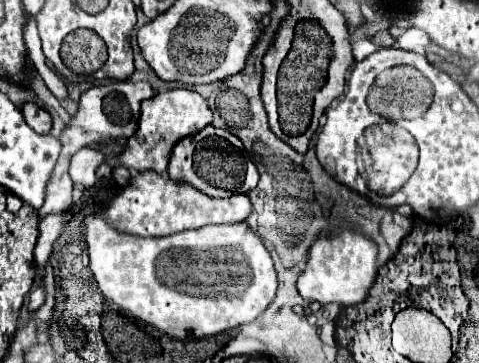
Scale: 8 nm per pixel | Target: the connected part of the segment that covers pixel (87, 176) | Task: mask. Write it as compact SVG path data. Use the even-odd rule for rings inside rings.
M84 147L70 157L70 179L82 187L92 187L96 179L96 169L106 163L106 153L102 149Z

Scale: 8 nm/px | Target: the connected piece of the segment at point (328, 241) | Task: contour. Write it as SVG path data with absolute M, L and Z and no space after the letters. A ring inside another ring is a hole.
M336 229L334 237L318 235L310 247L306 269L298 277L298 291L306 301L318 303L360 303L376 279L376 255L378 247L364 235L350 229Z

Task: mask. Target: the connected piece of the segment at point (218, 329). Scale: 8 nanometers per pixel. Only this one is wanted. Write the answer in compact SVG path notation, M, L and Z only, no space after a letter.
M90 215L86 217L86 241L90 269L102 295L132 317L178 339L208 337L252 323L276 295L278 281L272 257L248 223L206 225L168 237L138 237L114 229L102 215Z

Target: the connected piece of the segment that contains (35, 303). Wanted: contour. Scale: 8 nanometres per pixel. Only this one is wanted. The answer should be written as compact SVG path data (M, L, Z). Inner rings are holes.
M36 281L36 289L30 291L30 313L34 313L42 303L44 303L44 291L42 291L40 283Z

